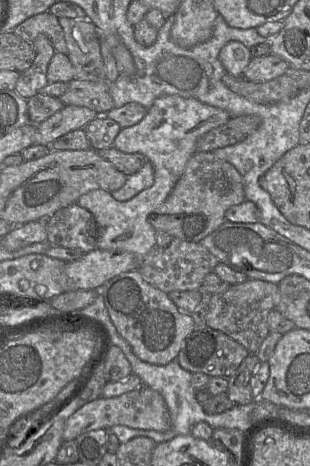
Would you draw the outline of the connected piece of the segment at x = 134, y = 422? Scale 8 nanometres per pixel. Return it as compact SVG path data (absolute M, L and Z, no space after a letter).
M142 386L117 397L100 397L86 403L65 421L63 441L72 441L83 433L97 429L111 429L117 425L166 432L172 427L172 419L163 396L147 386Z

